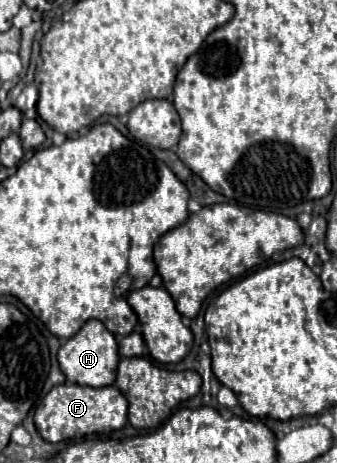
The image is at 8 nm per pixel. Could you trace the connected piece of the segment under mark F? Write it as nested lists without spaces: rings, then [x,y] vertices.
[[[77,383],[55,385],[35,409],[35,427],[49,443],[81,439],[93,433],[111,433],[127,423],[127,399],[117,387],[85,387]]]

